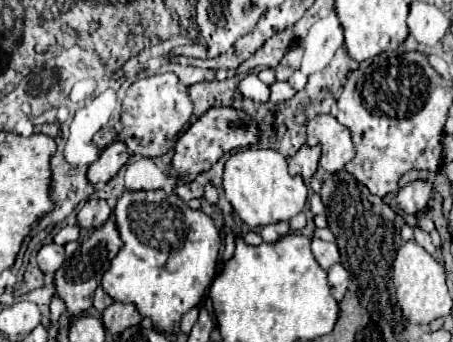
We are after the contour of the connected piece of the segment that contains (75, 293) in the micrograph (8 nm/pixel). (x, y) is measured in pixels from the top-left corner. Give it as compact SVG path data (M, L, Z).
M109 217L105 221L103 227L95 229L89 239L85 239L81 243L81 251L79 251L79 261L75 257L75 263L65 263L63 269L59 269L55 273L55 287L57 287L57 295L65 301L67 305L67 311L71 317L75 315L81 315L83 311L87 311L89 307L93 307L93 295L95 295L95 289L103 277L103 273L107 271L111 259L119 253L119 249L123 247L123 241L119 237L119 231L117 231L117 225L115 225L115 219Z

